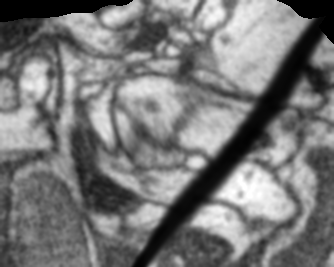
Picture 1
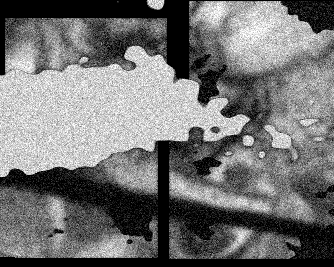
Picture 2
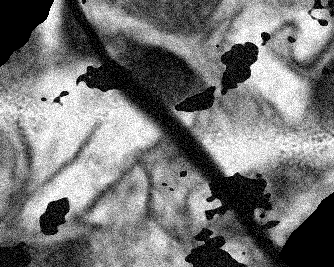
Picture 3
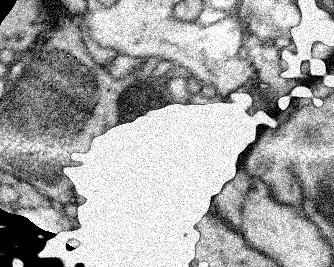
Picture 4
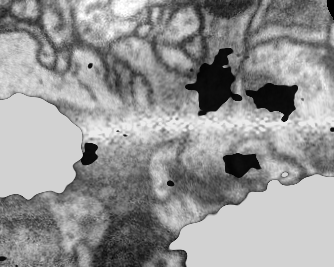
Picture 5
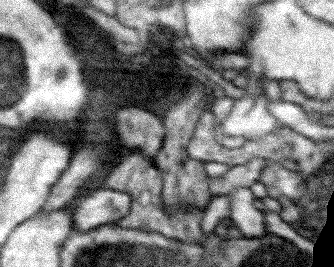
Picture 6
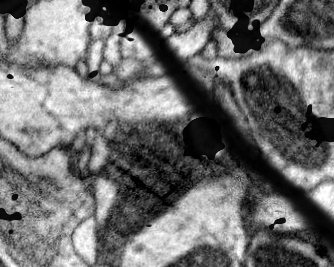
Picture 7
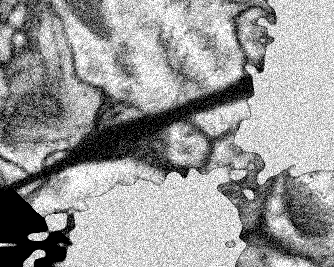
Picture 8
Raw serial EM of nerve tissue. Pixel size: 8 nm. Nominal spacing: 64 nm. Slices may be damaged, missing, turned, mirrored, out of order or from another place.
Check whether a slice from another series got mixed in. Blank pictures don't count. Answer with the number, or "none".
none

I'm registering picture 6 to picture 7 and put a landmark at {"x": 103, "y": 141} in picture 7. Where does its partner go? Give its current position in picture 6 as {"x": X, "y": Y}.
{"x": 171, "y": 54}

